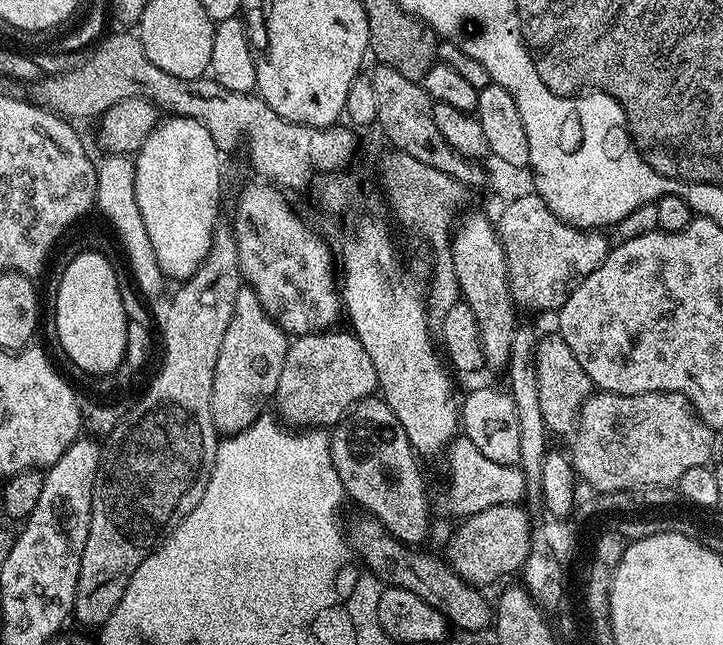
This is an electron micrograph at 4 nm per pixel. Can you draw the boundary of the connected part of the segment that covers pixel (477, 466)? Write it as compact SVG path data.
M457 438L448 445L448 508L459 518L467 518L490 506L520 504L528 491L523 468L514 464L490 462L467 438Z

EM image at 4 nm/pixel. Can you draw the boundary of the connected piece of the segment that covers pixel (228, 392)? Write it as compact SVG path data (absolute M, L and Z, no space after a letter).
M241 287L230 326L226 326L226 338L222 338L222 350L218 350L218 366L214 366L212 409L221 433L242 432L265 415L267 408L264 407L273 403L278 390L278 378L282 378L289 343L289 333L264 309L256 291Z

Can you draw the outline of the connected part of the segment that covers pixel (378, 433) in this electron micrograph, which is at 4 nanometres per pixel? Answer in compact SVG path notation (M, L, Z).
M380 398L361 400L339 424L330 436L334 466L342 478L347 499L365 508L365 513L381 520L396 540L409 546L420 546L428 536L428 488L420 473L418 453L406 438L406 430L398 422L394 410Z

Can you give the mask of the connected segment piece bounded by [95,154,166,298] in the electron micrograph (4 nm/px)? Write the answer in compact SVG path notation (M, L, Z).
M128 156L103 157L104 161L96 164L96 202L95 207L112 223L116 231L119 247L124 247L123 259L126 268L134 281L135 287L145 297L156 296L164 288L166 277L158 266L158 254L154 252L154 242L150 242L150 233L146 230L146 222L142 222L142 210L138 210L138 198L134 194L135 163Z

